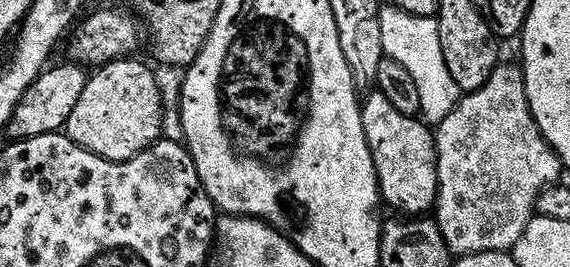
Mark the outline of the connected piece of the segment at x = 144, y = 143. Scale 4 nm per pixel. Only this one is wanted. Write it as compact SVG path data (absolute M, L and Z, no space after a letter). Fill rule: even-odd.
M138 59L110 61L87 76L84 91L68 115L64 132L80 147L109 161L126 161L159 140L162 133L162 93L154 73Z

